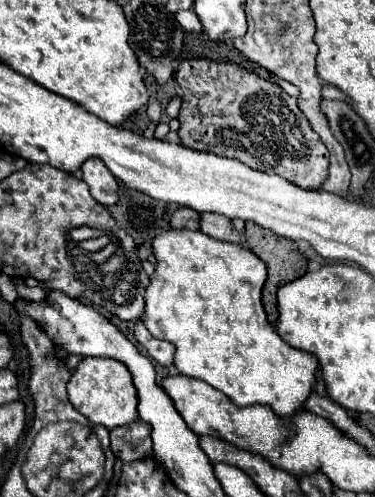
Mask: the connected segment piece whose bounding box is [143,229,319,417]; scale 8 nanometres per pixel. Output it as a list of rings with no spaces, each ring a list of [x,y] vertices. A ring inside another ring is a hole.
[[[167,229],[163,231],[161,235],[155,237],[153,241],[153,253],[157,257],[157,265],[155,265],[155,271],[153,275],[149,277],[149,285],[145,289],[145,315],[143,315],[143,323],[145,327],[157,337],[157,339],[165,339],[169,343],[173,343],[177,347],[175,351],[175,367],[181,375],[185,377],[193,377],[193,379],[201,379],[205,383],[209,383],[211,387],[215,387],[217,391],[225,393],[237,407],[247,407],[247,405],[255,405],[255,403],[265,403],[269,407],[273,407],[273,411],[281,417],[289,417],[293,415],[295,411],[299,411],[305,403],[305,399],[311,395],[311,385],[315,381],[315,371],[317,371],[317,365],[319,361],[311,355],[311,353],[305,353],[301,349],[293,349],[289,347],[277,333],[275,329],[269,325],[267,321],[267,315],[263,311],[263,305],[261,305],[261,289],[263,289],[263,283],[267,279],[267,267],[261,259],[257,259],[257,255],[253,255],[253,251],[249,251],[247,247],[243,245],[235,245],[235,243],[225,243],[225,241],[217,241],[201,231],[185,231],[185,229]]]

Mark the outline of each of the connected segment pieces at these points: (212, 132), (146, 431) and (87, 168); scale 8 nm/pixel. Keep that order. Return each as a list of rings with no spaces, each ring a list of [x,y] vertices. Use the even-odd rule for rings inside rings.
[[[185,59],[177,69],[181,87],[179,137],[185,147],[233,157],[245,165],[275,173],[299,187],[319,189],[327,179],[329,151],[297,107],[297,99],[281,87],[233,63]]]
[[[141,421],[111,429],[111,451],[125,463],[153,457],[151,427]],[[143,427],[143,433],[141,433]]]
[[[87,159],[81,167],[83,181],[89,185],[91,195],[101,205],[117,203],[117,179],[115,175],[101,163],[101,159]]]

